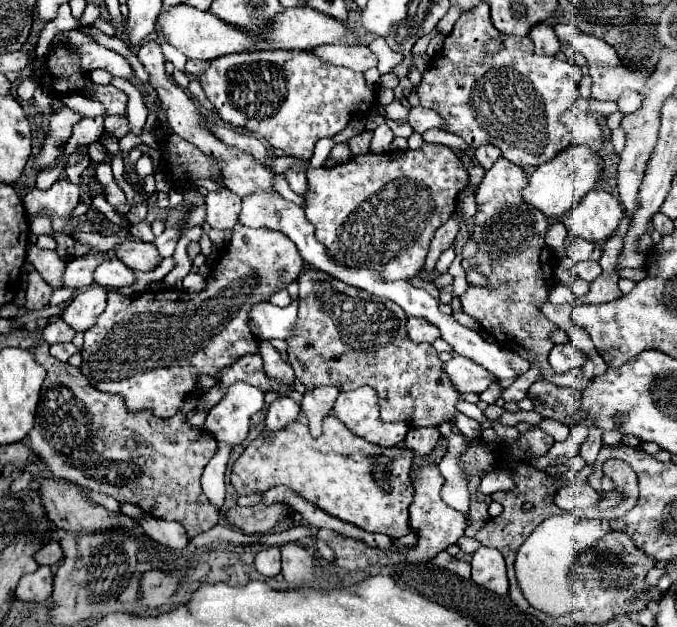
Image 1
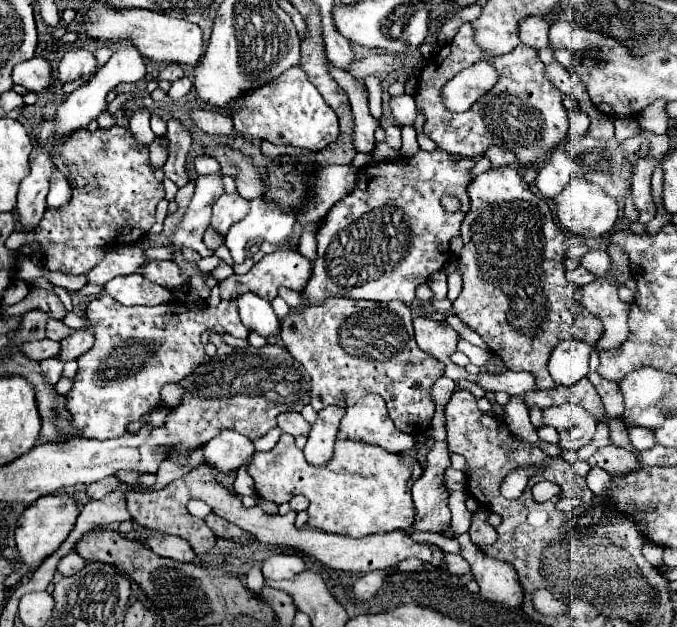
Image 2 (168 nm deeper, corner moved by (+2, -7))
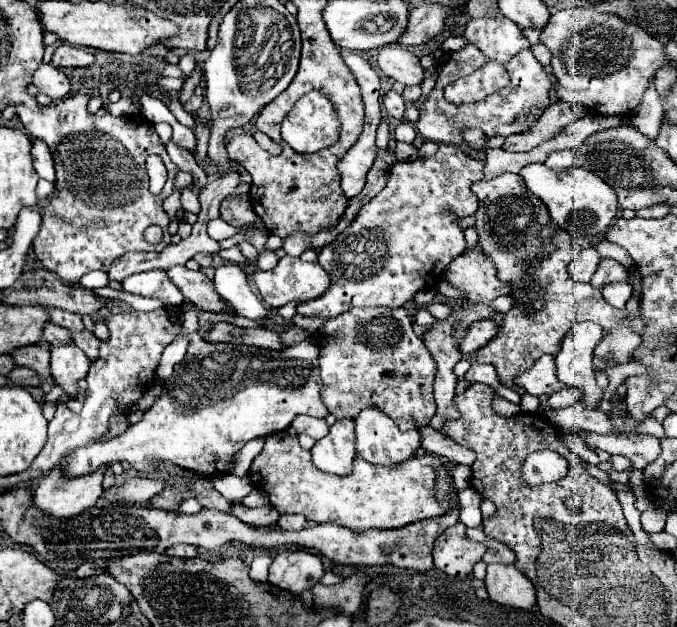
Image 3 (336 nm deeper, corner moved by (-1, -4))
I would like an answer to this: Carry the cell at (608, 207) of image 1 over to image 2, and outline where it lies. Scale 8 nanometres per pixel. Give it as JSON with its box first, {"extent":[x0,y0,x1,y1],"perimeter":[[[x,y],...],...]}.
{"extent":[554,178,618,238],"perimeter":[[[572,178],[568,186],[554,198],[554,202],[562,226],[584,238],[596,238],[612,232],[618,220],[618,202],[610,198],[598,184],[588,182],[586,178]]]}

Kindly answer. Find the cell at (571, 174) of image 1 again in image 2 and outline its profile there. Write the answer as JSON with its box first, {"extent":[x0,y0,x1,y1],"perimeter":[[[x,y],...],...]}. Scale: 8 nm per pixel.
{"extent":[536,136,634,200],"perimeter":[[[582,136],[578,140],[570,140],[562,146],[558,146],[546,160],[546,164],[542,166],[538,178],[536,178],[536,188],[542,194],[542,198],[552,200],[556,194],[560,194],[560,190],[564,190],[564,186],[568,184],[570,178],[578,176],[578,178],[588,178],[590,182],[596,182],[598,186],[604,188],[604,192],[612,198],[624,200],[630,192],[632,186],[632,172],[634,172],[634,164],[624,156],[622,148],[620,148],[620,140],[610,138],[610,140],[596,140],[592,136]]]}

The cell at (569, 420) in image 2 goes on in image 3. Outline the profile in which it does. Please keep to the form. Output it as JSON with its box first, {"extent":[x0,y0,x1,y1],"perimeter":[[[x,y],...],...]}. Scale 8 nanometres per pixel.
{"extent":[581,433,659,469],"perimeter":[[[585,433],[581,439],[589,449],[603,449],[611,455],[619,453],[633,461],[635,469],[643,469],[645,463],[653,463],[659,457],[659,439],[651,435],[597,435]]]}

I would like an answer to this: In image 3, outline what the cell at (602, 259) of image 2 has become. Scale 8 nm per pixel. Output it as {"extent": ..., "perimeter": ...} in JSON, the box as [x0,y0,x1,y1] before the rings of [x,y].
{"extent":[591,259,629,287],"perimeter":[[[601,259],[595,275],[591,277],[591,285],[601,287],[613,281],[627,281],[627,279],[629,279],[629,273],[621,263],[617,263],[615,259]]]}

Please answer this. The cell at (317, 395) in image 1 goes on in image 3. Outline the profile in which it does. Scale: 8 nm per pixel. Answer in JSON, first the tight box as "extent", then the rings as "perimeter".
{"extent":[311,419,355,475],"perimeter":[[[339,419],[329,427],[327,437],[311,447],[311,457],[317,469],[335,475],[349,475],[355,457],[355,423],[353,419]]]}

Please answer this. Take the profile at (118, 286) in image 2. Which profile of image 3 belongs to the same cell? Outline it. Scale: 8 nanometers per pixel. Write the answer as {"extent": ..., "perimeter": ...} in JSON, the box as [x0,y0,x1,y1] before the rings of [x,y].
{"extent":[121,269,183,307],"perimeter":[[[163,269],[135,273],[135,275],[127,277],[121,285],[123,285],[123,291],[127,291],[127,293],[159,299],[167,307],[177,307],[183,303],[181,291],[167,279]]]}

